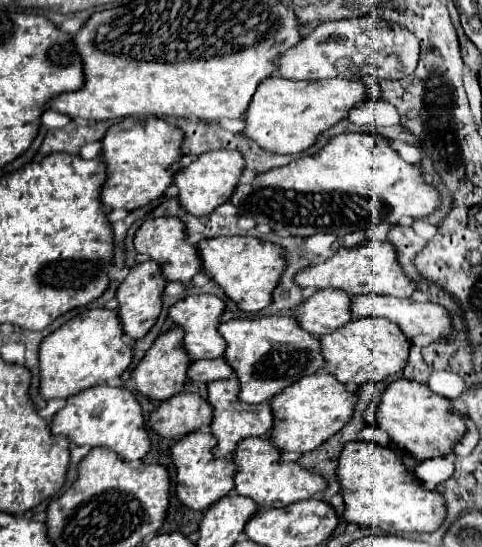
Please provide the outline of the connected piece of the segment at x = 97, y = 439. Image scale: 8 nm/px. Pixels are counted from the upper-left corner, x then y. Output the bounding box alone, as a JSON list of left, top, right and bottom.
[51,386,151,462]

